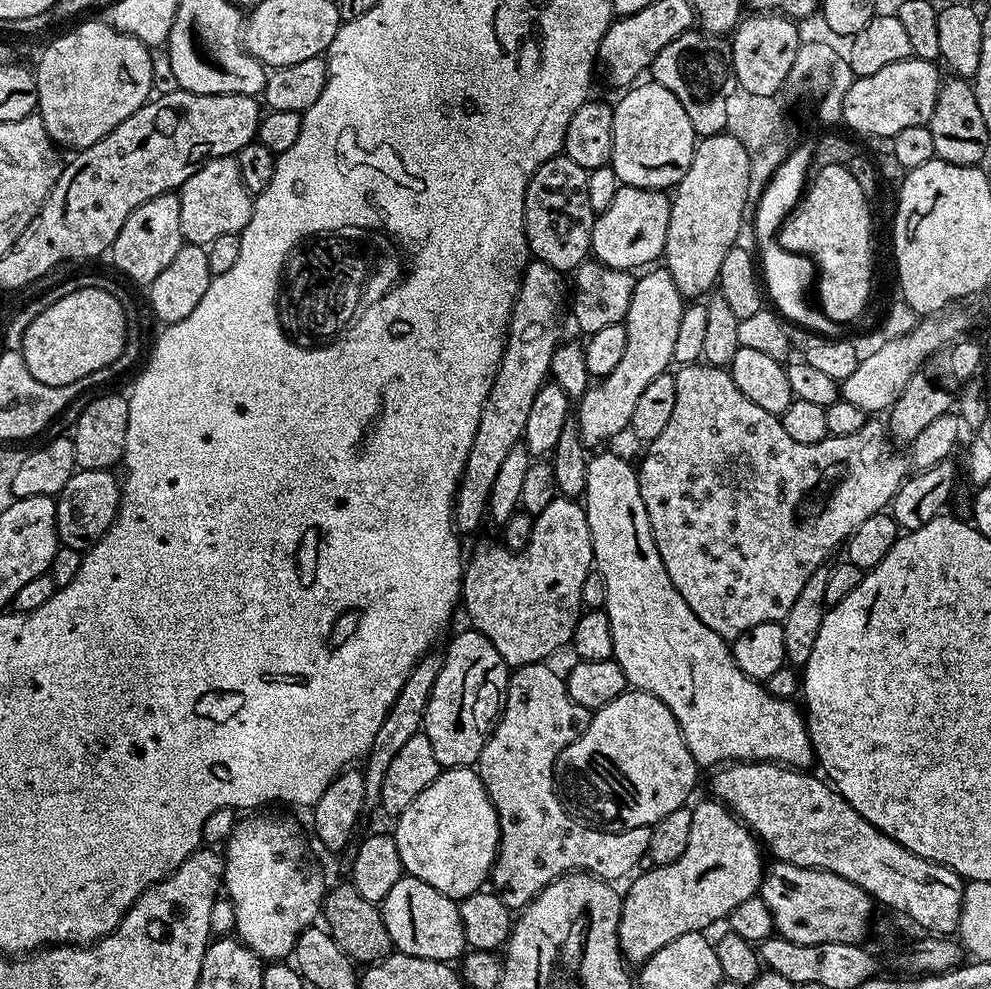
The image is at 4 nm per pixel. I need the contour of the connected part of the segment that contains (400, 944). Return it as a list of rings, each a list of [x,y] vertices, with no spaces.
[[[405,874],[398,882],[394,882],[390,894],[386,894],[382,901],[382,911],[395,951],[405,952],[414,958],[445,962],[455,961],[465,955],[466,945],[459,903],[434,890],[434,886],[426,886],[426,882]]]

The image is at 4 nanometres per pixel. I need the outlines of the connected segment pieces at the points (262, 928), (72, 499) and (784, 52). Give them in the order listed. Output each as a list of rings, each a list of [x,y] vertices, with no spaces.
[[[252,814],[249,820],[241,819],[237,823],[232,836],[226,841],[226,847],[223,849],[224,857],[224,883],[223,891],[226,893],[226,898],[233,904],[235,935],[238,937],[241,944],[245,944],[254,955],[259,956],[264,962],[280,962],[285,958],[291,957],[296,951],[296,943],[307,928],[313,927],[317,923],[318,917],[322,912],[322,905],[326,895],[326,883],[324,884],[324,872],[320,869],[318,861],[312,857],[312,852],[308,849],[308,844],[304,841],[304,836],[300,833],[300,828],[292,820],[287,820],[284,816],[256,816],[260,814]]]
[[[81,468],[72,473],[66,486],[62,486],[62,490],[55,497],[55,502],[56,534],[63,547],[87,550],[94,547],[110,530],[120,509],[122,484],[116,474],[107,468],[102,470]]]
[[[757,11],[752,15],[756,16],[745,15],[730,36],[736,82],[739,88],[751,94],[776,96],[779,88],[788,83],[802,36],[796,29],[797,21],[781,13]]]

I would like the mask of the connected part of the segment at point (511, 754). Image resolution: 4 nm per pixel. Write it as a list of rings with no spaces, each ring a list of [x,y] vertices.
[[[544,662],[521,664],[509,675],[504,711],[500,713],[492,735],[484,741],[478,761],[478,771],[498,814],[500,827],[500,848],[492,863],[490,884],[509,910],[523,910],[547,884],[569,872],[587,872],[589,876],[599,876],[609,882],[617,882],[623,876],[631,877],[650,846],[651,828],[623,828],[621,832],[609,832],[575,819],[564,807],[554,779],[556,759],[566,746],[570,746],[570,742],[584,733],[586,726],[590,726],[592,712],[570,698],[565,677],[548,666]]]

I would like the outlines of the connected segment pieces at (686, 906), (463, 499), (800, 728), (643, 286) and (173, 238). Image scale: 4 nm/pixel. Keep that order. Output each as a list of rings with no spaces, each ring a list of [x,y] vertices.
[[[707,799],[692,808],[690,838],[682,858],[678,862],[655,865],[649,872],[640,872],[631,881],[628,893],[623,893],[618,942],[629,965],[644,964],[666,942],[674,942],[682,934],[704,932],[719,920],[720,923],[727,921],[734,906],[759,893],[766,871],[766,860],[760,857],[760,841],[719,800]]]
[[[535,258],[529,259],[524,268],[508,323],[504,353],[500,365],[495,368],[496,377],[482,406],[478,430],[464,463],[464,475],[460,477],[460,485],[456,488],[452,518],[457,533],[472,532],[486,520],[490,490],[494,490],[494,478],[498,478],[498,470],[502,467],[506,454],[510,454],[510,450],[521,443],[530,406],[540,387],[549,379],[552,359],[562,343],[560,315],[566,312],[564,280],[565,277],[554,270],[554,266]]]
[[[612,452],[593,455],[588,461],[582,503],[584,513],[588,515],[592,558],[606,586],[603,611],[610,618],[610,634],[614,638],[612,655],[618,666],[622,666],[622,674],[626,674],[633,689],[649,692],[668,707],[670,714],[674,714],[697,765],[701,769],[712,770],[729,762],[767,760],[789,768],[811,769],[814,753],[805,713],[799,707],[796,709],[795,703],[786,703],[770,694],[761,681],[742,674],[732,657],[729,641],[702,623],[694,610],[686,606],[686,598],[678,594],[674,582],[670,582],[670,574],[666,574],[666,566],[662,566],[662,558],[650,530],[650,518],[642,502],[637,469],[633,465],[631,468],[622,457]]]
[[[663,266],[645,271],[644,277],[637,279],[630,298],[628,315],[622,321],[626,330],[626,350],[622,362],[610,370],[608,376],[593,383],[583,396],[579,397],[580,409],[575,409],[574,420],[580,429],[580,438],[585,445],[600,444],[632,423],[634,406],[642,395],[642,390],[658,378],[658,374],[669,371],[674,364],[674,341],[682,314],[686,307],[686,297],[674,284],[674,278]]]
[[[176,192],[158,194],[158,198],[150,198],[150,202],[142,202],[142,206],[135,208],[126,218],[122,230],[118,230],[118,238],[114,238],[110,249],[110,257],[116,263],[117,270],[125,272],[136,284],[152,284],[186,243],[182,222],[178,218],[181,215],[180,197]]]

